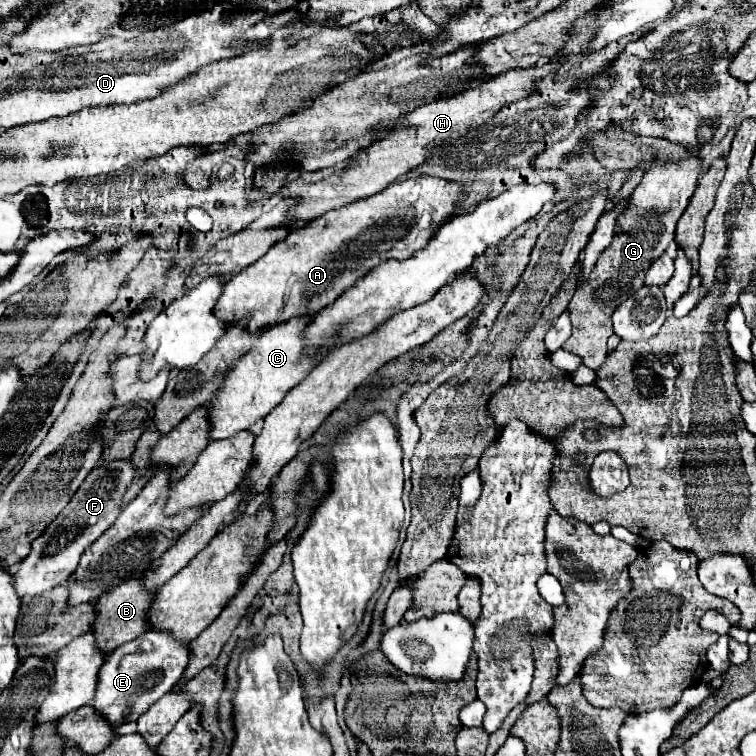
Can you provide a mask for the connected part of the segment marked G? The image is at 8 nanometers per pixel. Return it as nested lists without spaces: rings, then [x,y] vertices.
[[[691,156],[681,164],[655,164],[639,182],[631,194],[631,212],[619,216],[619,228],[615,228],[615,240],[611,248],[603,252],[591,280],[577,288],[567,310],[571,312],[573,334],[563,346],[569,352],[581,356],[583,364],[591,370],[599,370],[607,358],[607,338],[613,334],[611,314],[617,306],[629,300],[639,288],[643,288],[649,266],[667,250],[673,242],[675,224],[685,212],[689,198],[697,188],[699,156]]]

